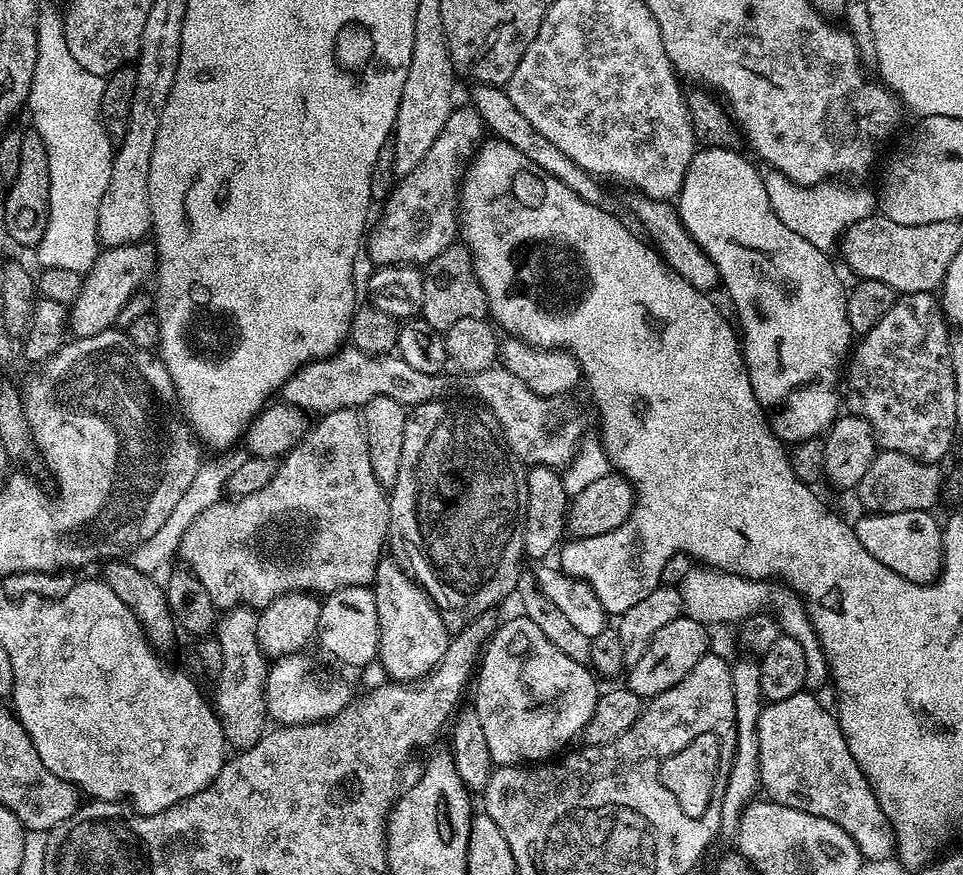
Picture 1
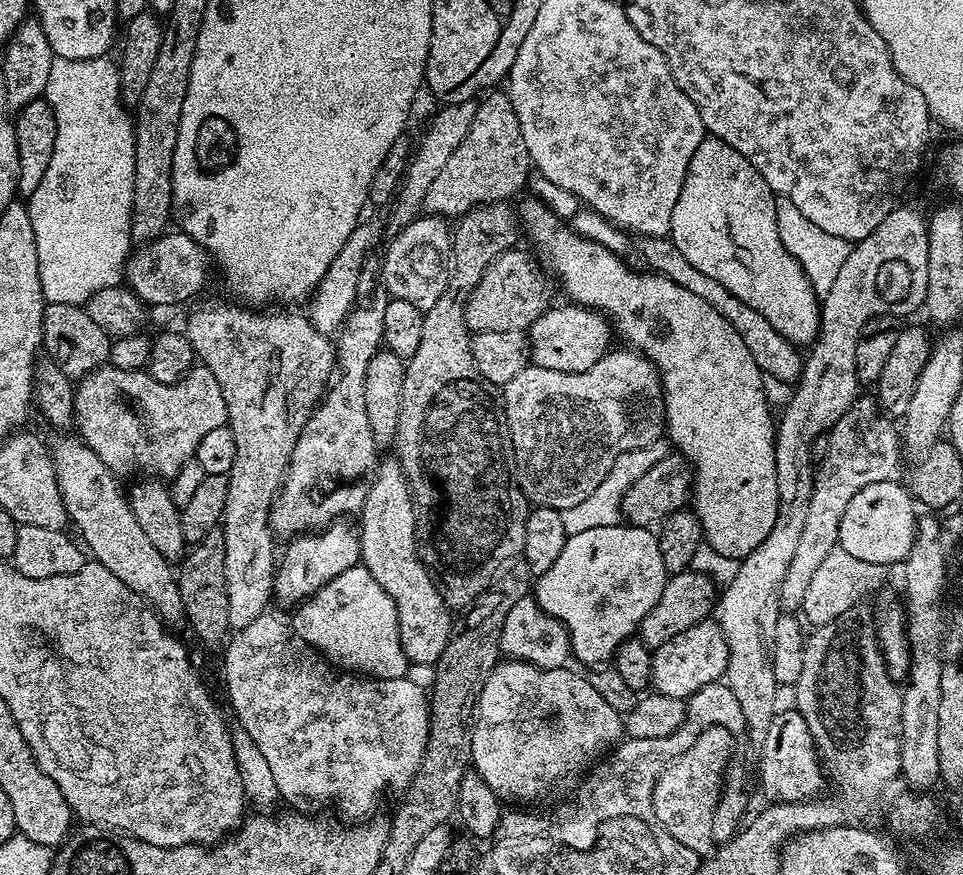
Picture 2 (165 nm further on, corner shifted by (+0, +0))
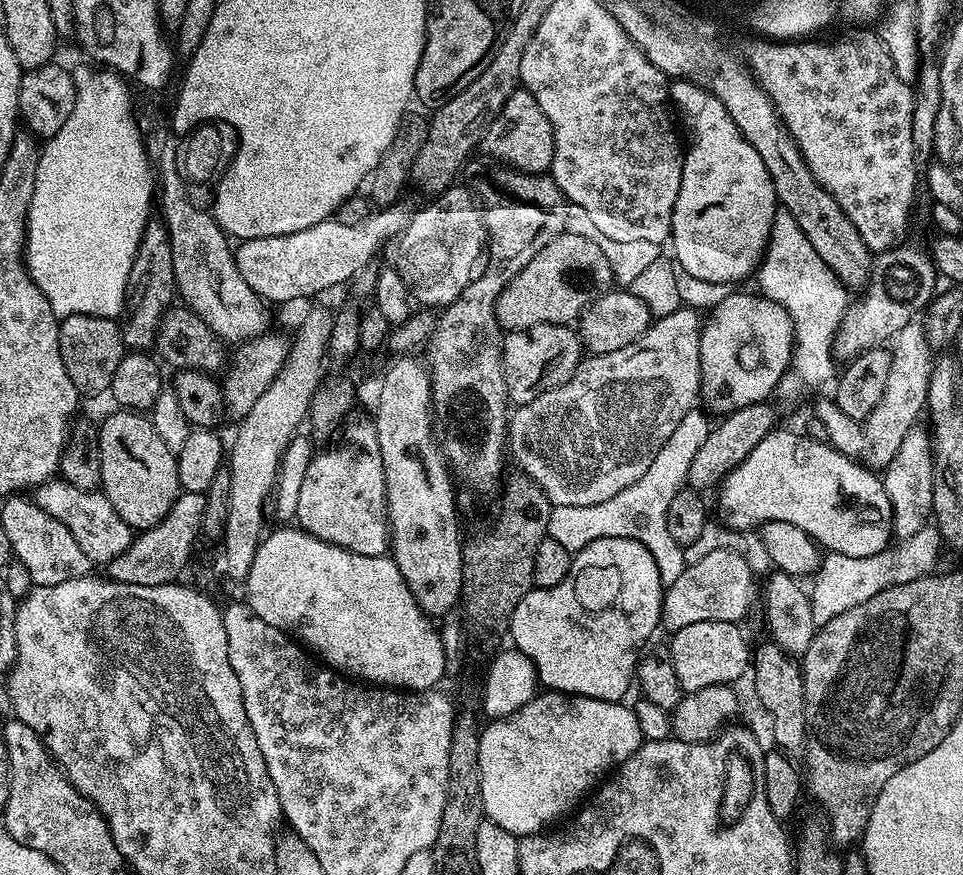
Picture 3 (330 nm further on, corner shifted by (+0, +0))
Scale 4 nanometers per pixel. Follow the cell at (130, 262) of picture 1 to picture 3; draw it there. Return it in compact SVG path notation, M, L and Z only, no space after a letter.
M401 198L389 208L372 211L364 221L357 224L329 218L294 234L242 240L234 248L236 265L250 290L254 290L254 294L258 294L269 305L308 300L339 284L347 285L353 276L369 267L380 247L391 236L392 239L399 237L417 210L417 205L412 205L408 198Z

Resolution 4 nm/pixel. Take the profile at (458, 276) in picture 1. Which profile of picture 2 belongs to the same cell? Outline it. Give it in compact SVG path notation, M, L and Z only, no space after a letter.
M519 247L508 249L498 258L494 258L494 262L482 274L464 311L469 332L473 334L486 330L524 332L553 303L553 285L550 283L549 273L531 251L528 251L529 253L520 251Z

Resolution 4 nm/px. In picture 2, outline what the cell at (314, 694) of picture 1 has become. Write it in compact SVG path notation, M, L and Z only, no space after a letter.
M265 614L254 618L254 622L250 622L250 626L239 629L229 639L228 647L222 653L222 659L224 659L224 688L228 691L228 700L232 703L237 718L240 719L239 727L250 734L250 738L254 738L254 743L258 746L258 750L264 755L266 763L274 773L274 782L278 785L280 795L285 801L288 799L292 804L308 804L311 800L317 800L320 804L336 803L337 810L348 819L345 821L363 821L373 815L371 812L375 810L380 795L388 787L404 790L412 783L414 774L422 762L422 754L426 750L426 742L428 741L429 693L425 689L423 692L412 681L412 678L399 676L393 680L373 680L367 676L337 670L293 630L291 623L284 621L283 624L278 617L272 615Z

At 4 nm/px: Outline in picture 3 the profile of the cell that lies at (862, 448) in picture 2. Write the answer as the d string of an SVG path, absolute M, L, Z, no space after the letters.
M912 319L906 326L902 326L902 330L897 332L890 344L892 357L890 358L890 378L886 378L886 390L882 390L882 398L878 402L878 406L874 406L874 410L862 422L864 433L866 434L866 442L868 443L868 451L866 460L873 469L882 470L890 462L890 458L894 458L894 454L898 450L898 446L902 446L902 438L906 438L906 434L910 429L917 427L916 420L925 415L928 406L928 387L930 386L930 374L934 363L934 351L928 346L929 333L926 331L925 325L919 319Z

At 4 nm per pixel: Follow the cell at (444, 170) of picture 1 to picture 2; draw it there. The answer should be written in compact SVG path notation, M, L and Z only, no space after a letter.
M489 91L476 104L470 134L462 138L462 146L454 150L438 178L431 183L423 211L441 218L459 218L482 204L511 201L511 196L521 195L519 192L528 180L528 172L532 171L532 159L522 139L522 126L518 126L518 114L514 114L507 91Z

